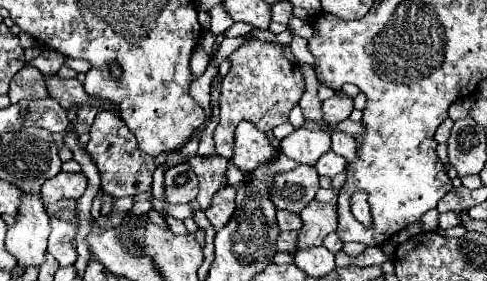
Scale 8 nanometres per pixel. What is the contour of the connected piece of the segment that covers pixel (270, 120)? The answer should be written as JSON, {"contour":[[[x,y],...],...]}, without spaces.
{"contour":[[[243,39],[243,43],[229,55],[231,69],[223,77],[221,87],[221,121],[215,129],[217,155],[231,159],[233,155],[233,131],[241,119],[249,119],[257,129],[271,131],[273,127],[287,123],[293,105],[301,99],[305,83],[295,65],[283,57],[281,45],[263,43],[257,39]]]}

